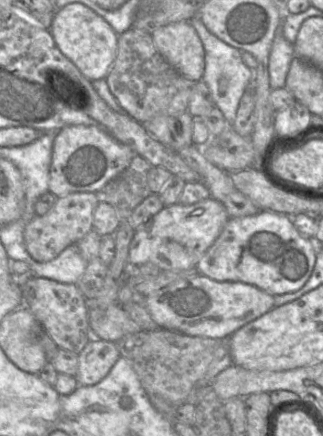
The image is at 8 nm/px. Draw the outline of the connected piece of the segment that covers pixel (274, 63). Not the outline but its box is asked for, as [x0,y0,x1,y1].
[268,18,295,90]

